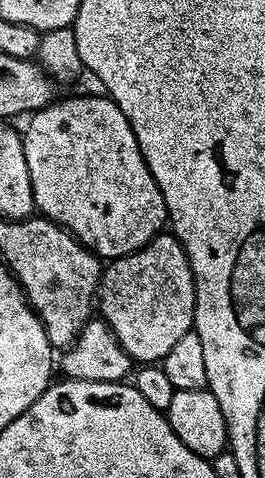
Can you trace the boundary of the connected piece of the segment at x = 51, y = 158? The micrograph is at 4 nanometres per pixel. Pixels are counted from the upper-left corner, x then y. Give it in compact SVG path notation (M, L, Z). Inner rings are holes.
M107 95L100 97L64 97L53 100L51 105L45 109L35 110L27 118L28 126L22 129L24 138L24 150L26 151L26 167L30 167L30 183L34 191L36 209L39 216L47 217L49 221L68 230L73 237L77 237L84 246L101 259L115 259L125 257L134 251L138 251L144 245L149 245L156 236L165 228L168 220L166 203L162 199L162 191L158 191L158 183L154 183L154 175L150 175L150 167L146 167L146 159L142 159L142 151L138 147L138 139L134 139L134 131L122 115L122 111L113 103L112 98Z

